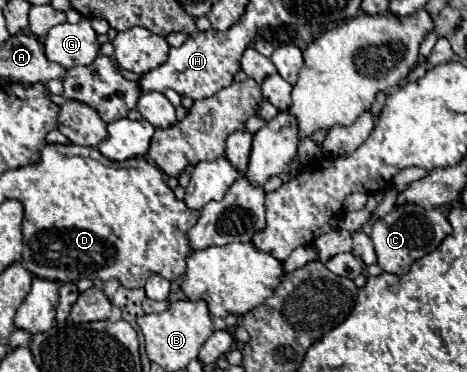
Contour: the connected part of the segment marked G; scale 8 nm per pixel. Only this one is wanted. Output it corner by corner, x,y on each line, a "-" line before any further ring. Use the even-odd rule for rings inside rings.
81,18
79,24
59,24
53,26
45,38
45,54
51,62
63,68
91,64
99,54
101,44
91,28
89,18

